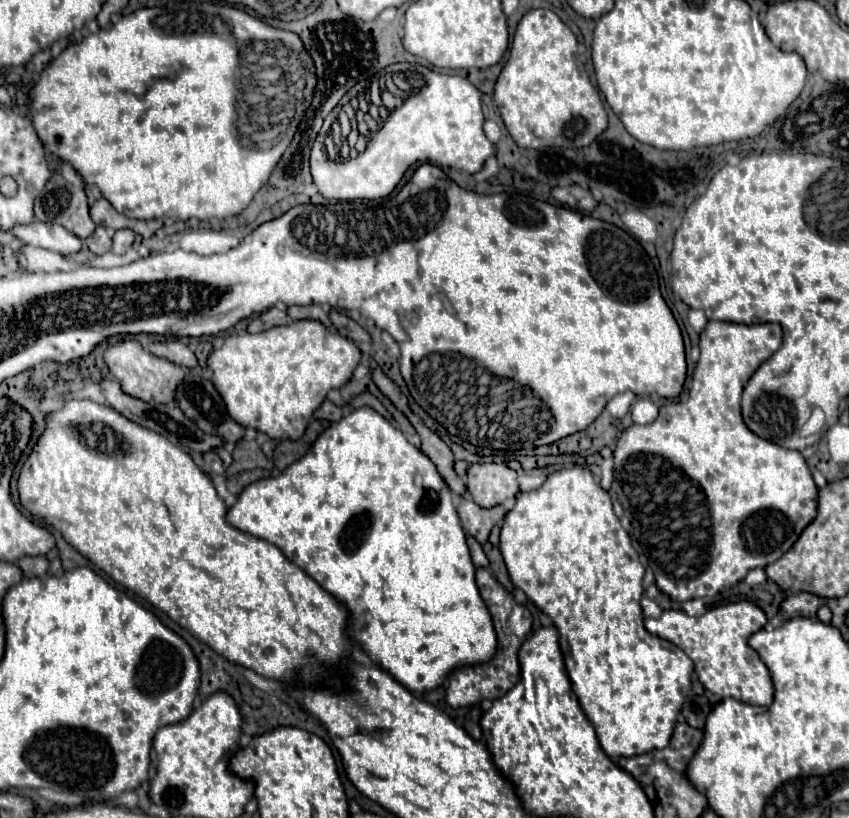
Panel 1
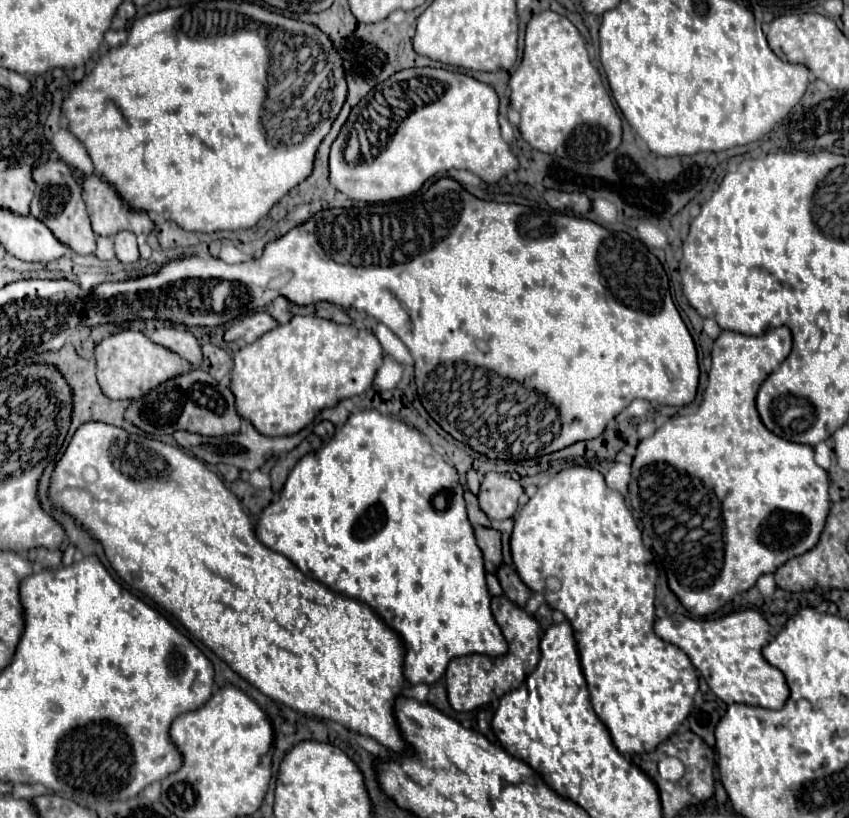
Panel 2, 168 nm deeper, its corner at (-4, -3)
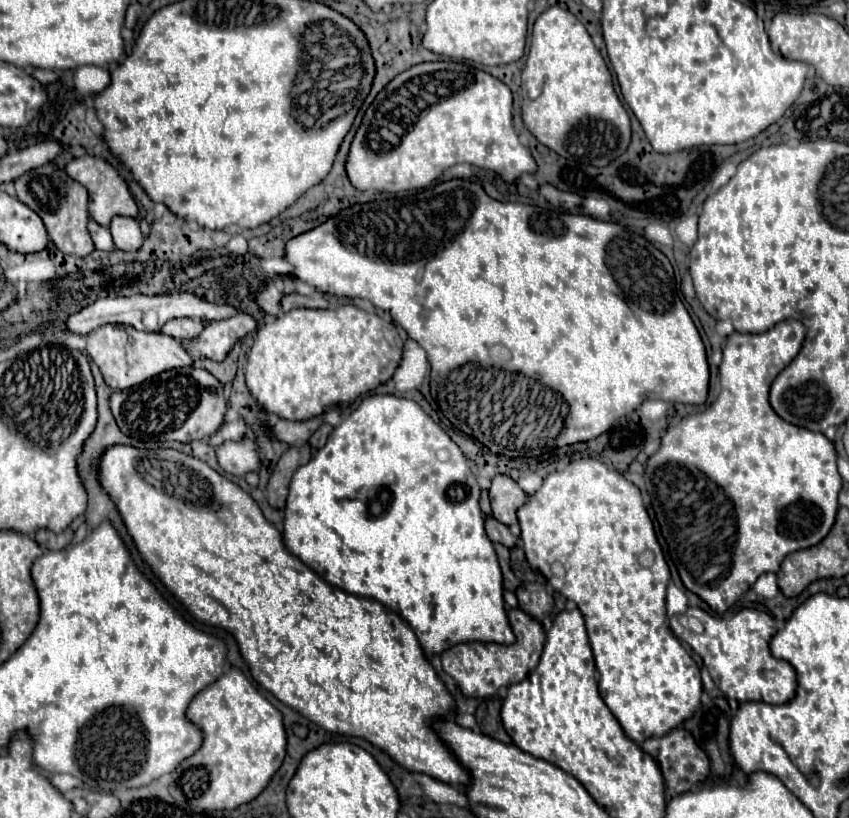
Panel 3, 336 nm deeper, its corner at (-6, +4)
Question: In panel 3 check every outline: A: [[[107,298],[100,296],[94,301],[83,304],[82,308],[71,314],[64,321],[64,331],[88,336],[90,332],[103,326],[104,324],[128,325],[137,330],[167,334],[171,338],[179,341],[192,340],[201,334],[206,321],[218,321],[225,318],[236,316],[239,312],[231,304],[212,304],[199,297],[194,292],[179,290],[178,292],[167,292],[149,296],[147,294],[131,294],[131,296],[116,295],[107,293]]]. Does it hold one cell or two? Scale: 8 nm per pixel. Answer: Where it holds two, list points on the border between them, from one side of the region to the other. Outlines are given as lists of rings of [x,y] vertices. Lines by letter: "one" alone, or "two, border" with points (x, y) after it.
A: two, border (204, 322), (200, 318), (195, 317), (173, 317), (162, 326), (161, 332)

